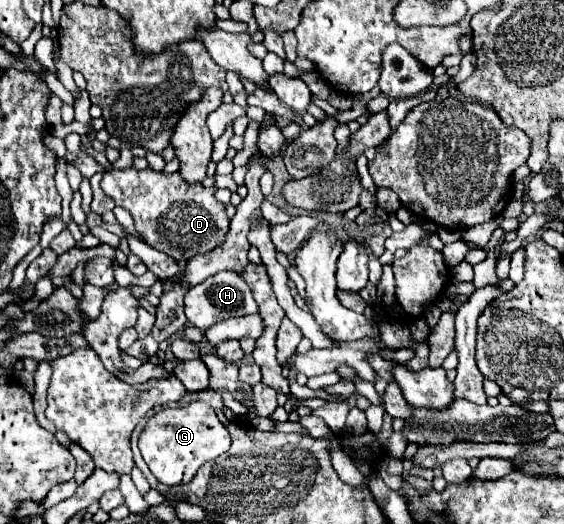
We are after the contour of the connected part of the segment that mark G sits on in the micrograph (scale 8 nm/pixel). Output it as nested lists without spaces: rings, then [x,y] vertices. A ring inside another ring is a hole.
[[[202,401],[158,411],[146,421],[138,441],[138,449],[146,465],[150,467],[152,475],[164,485],[188,483],[200,465],[204,465],[206,461],[214,461],[218,455],[228,451],[228,447],[228,429],[218,421],[214,409]]]

